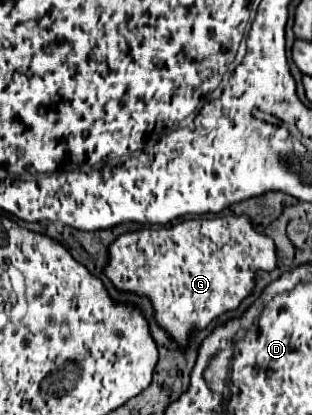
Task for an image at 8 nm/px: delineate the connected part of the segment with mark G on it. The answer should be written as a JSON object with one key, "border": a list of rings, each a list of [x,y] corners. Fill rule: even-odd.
{"border":[[[217,216],[213,220],[183,220],[171,228],[143,228],[119,236],[109,248],[109,264],[105,274],[119,290],[133,290],[149,296],[155,306],[157,324],[165,328],[181,346],[185,346],[189,328],[195,326],[197,330],[203,330],[223,312],[235,310],[253,290],[255,270],[273,270],[275,260],[273,240],[257,232],[247,216]]]}

